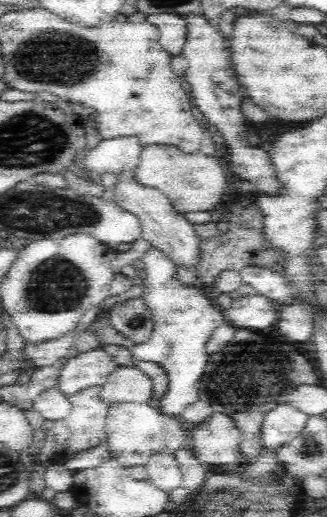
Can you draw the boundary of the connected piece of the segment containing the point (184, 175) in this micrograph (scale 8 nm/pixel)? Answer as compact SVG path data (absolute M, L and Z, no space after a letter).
M151 145L143 148L133 177L138 185L161 191L171 200L177 214L183 215L191 211L209 212L219 207L221 198L228 191L224 169L215 158L205 156L201 151L186 155L172 146Z

